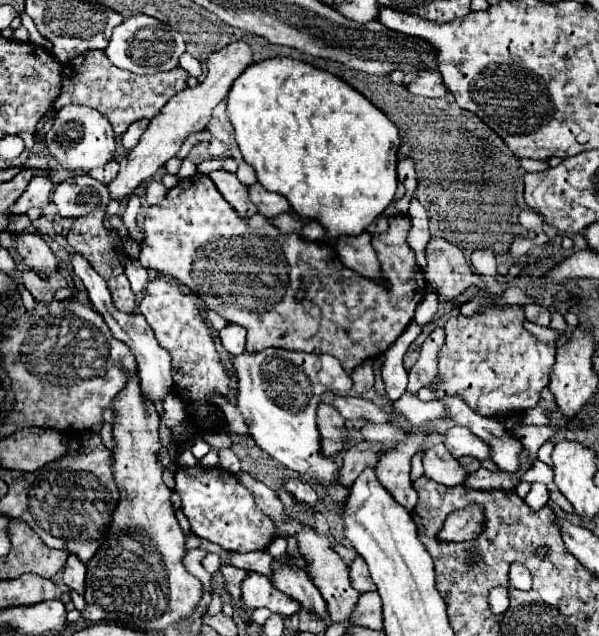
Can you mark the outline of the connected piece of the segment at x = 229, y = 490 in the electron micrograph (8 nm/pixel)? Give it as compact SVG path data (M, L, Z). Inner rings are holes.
M178 466L174 472L176 492L182 498L182 512L192 524L192 532L204 540L220 544L228 552L264 550L276 536L272 520L254 504L252 494L227 471L204 466Z

